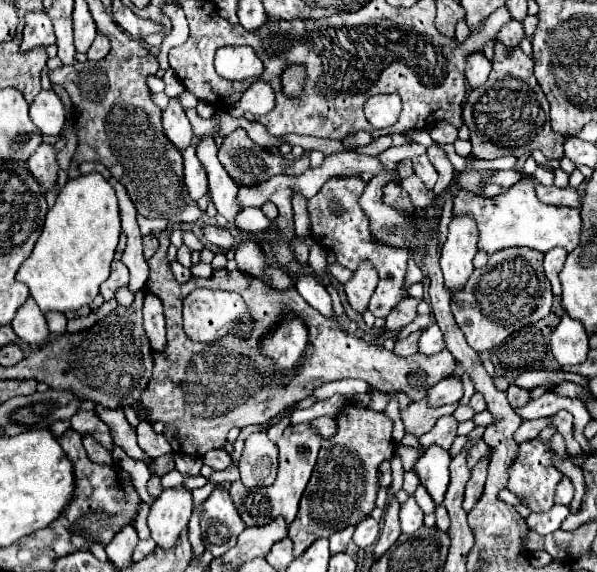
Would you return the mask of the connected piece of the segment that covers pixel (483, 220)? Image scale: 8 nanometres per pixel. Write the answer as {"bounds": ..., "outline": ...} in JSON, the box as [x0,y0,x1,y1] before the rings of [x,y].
{"bounds":[454,179,580,255],"outline":[[[524,179],[518,187],[510,187],[510,191],[498,197],[478,197],[470,195],[470,191],[458,191],[454,197],[454,215],[470,215],[478,227],[478,249],[488,255],[508,249],[508,247],[530,247],[536,251],[550,251],[554,247],[564,247],[572,251],[580,239],[580,211],[570,207],[552,207],[538,201],[534,193],[534,179]]]}

